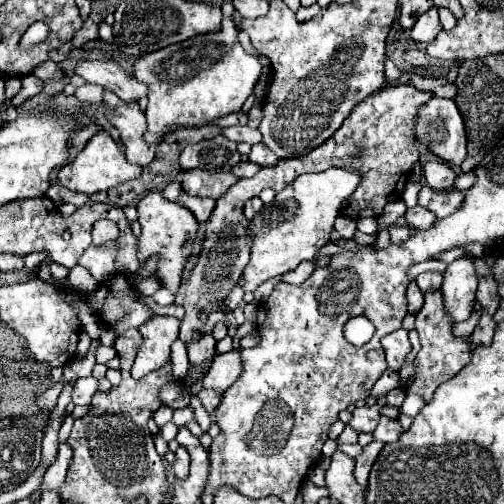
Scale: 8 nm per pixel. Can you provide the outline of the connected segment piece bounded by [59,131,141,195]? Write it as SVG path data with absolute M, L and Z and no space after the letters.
M101 133L101 135L95 135L87 145L85 149L75 157L75 161L67 167L63 167L59 171L59 181L61 185L65 185L67 189L71 191L79 191L79 193L97 193L97 191L107 191L123 181L131 181L131 179L137 179L141 175L141 167L139 165L131 165L125 155L121 153L121 147L111 139L109 133Z

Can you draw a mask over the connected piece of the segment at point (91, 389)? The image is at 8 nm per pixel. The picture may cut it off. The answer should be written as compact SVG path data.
M93 377L79 379L79 381L75 381L75 385L73 385L71 401L73 401L75 405L89 405L91 399L93 399L93 393L97 393L97 379L93 379Z

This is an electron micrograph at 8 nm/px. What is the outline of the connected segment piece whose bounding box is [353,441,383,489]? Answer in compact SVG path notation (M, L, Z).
M373 441L373 443L369 443L369 445L363 447L361 455L355 457L355 473L353 475L355 475L357 483L363 489L367 489L367 477L369 477L371 465L375 463L375 459L377 459L377 455L379 455L381 449L383 449L383 443L381 441Z

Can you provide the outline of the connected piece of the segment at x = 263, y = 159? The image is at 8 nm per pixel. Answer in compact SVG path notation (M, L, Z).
M257 143L257 145L253 145L253 149L251 149L251 153L249 153L249 159L253 161L253 163L257 163L257 165L261 165L261 167L271 167L271 165L277 165L277 157L275 157L275 153L269 149L269 147L265 147L263 143Z

